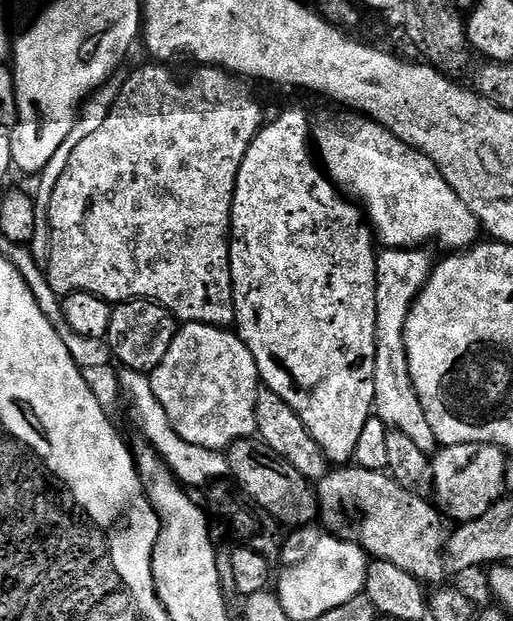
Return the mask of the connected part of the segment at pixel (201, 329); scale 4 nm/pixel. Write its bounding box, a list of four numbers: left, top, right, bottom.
[150,322,262,452]

